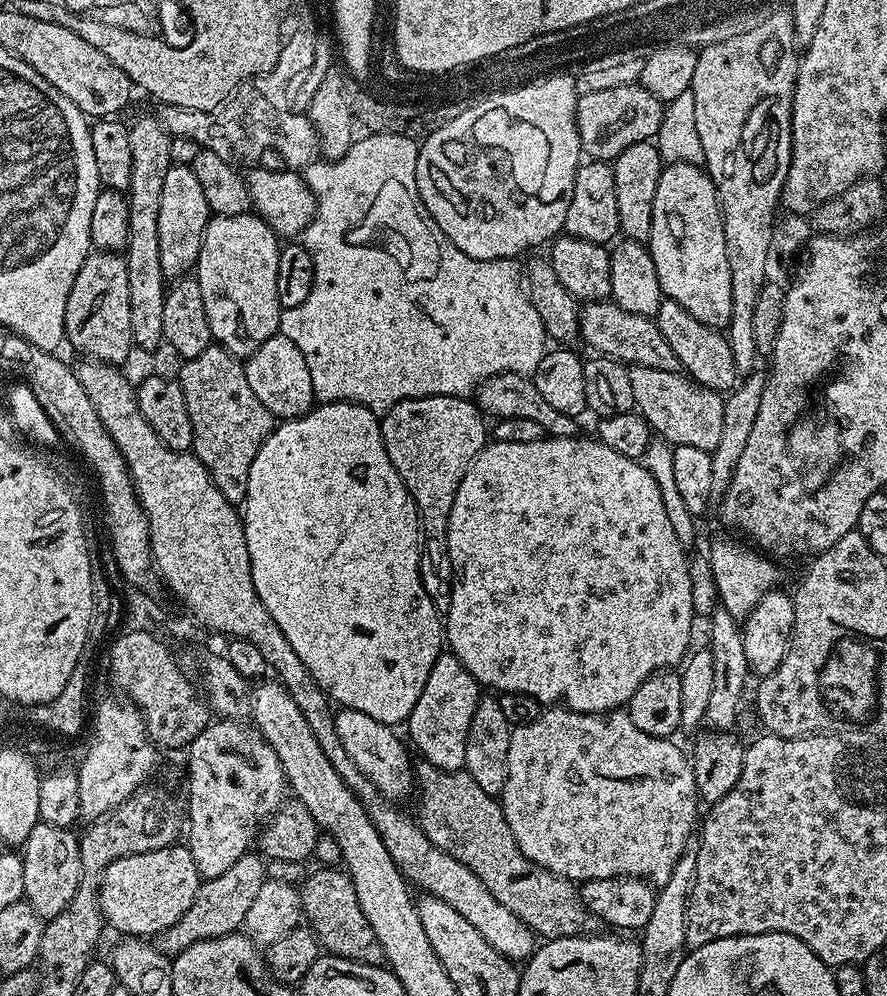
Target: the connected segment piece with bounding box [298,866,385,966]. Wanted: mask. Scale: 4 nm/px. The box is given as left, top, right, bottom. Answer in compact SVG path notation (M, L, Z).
M320 866L317 872L307 877L299 885L300 907L307 927L316 933L321 949L325 953L341 956L354 962L370 966L381 966L385 963L384 951L358 906L358 894L354 894L354 882L347 871L336 866Z

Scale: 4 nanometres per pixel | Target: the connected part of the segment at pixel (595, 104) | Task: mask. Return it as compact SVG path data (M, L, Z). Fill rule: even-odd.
M639 82L581 95L576 102L576 125L581 153L593 160L615 161L622 154L622 150L626 150L626 146L634 146L643 140L651 141L655 137L656 131L662 126L665 107L665 101L650 94L650 90L646 90Z

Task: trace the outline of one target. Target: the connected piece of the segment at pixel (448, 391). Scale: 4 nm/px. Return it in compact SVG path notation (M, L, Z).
M371 133L364 134L364 137L353 139L350 150L346 155L338 157L336 160L327 158L317 159L315 162L303 169L302 175L305 182L308 183L309 190L314 194L316 199L316 212L312 216L302 233L302 243L304 249L310 254L310 258L314 262L314 282L310 294L306 294L306 298L302 302L298 302L298 306L293 308L285 308L280 314L280 331L279 335L290 338L290 342L294 342L294 346L298 346L298 350L302 350L302 354L306 358L306 366L310 366L310 382L314 382L314 394L320 404L337 404L340 400L349 400L352 404L361 404L366 406L374 413L383 414L390 411L398 402L403 400L413 400L414 398L422 398L423 396L463 396L471 397L476 389L480 387L482 381L491 376L497 376L503 372L523 372L531 374L536 371L538 362L542 362L546 351L546 333L544 331L544 323L542 318L538 318L538 310L534 310L534 306L530 302L525 285L522 283L522 272L516 269L517 261L510 260L475 260L466 254L462 254L462 250L458 250L458 246L454 246L454 242L450 242L450 238L446 238L446 234L442 234L442 230L438 226L438 222L434 222L434 218L430 218L430 210L426 210L426 206L422 202L422 198L418 194L418 182L416 181L416 167L418 166L418 154L420 153L420 144L412 140L405 134L398 133Z

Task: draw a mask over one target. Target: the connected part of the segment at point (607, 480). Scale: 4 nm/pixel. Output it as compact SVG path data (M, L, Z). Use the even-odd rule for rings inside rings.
M583 434L549 436L534 442L485 443L484 449L466 470L466 478L454 494L448 527L448 553L452 559L452 597L446 610L446 644L458 662L474 674L476 681L497 693L521 692L530 694L541 706L563 706L573 712L607 714L623 709L629 698L655 672L679 665L690 651L692 620L697 619L694 602L690 602L690 559L686 548L670 526L665 503L658 483L640 460L626 458L618 450L610 450L598 438L587 440Z

